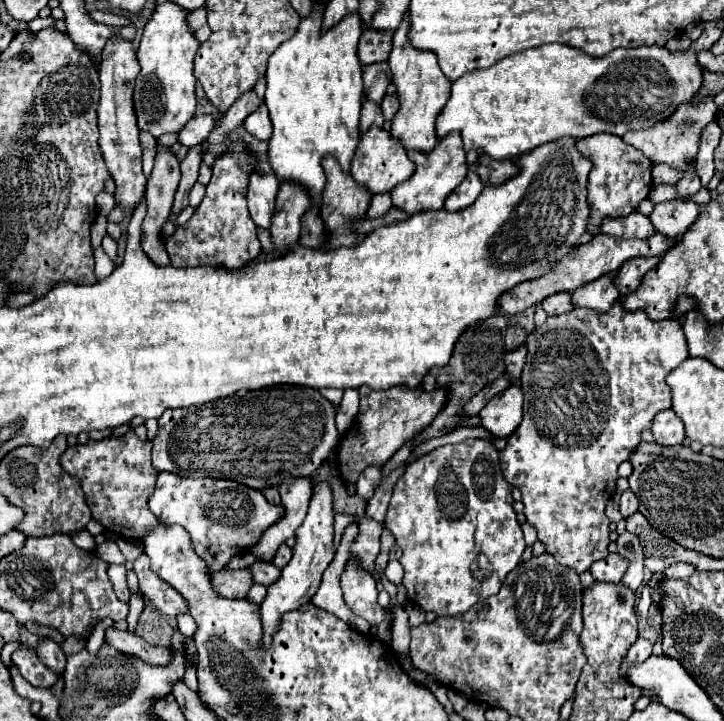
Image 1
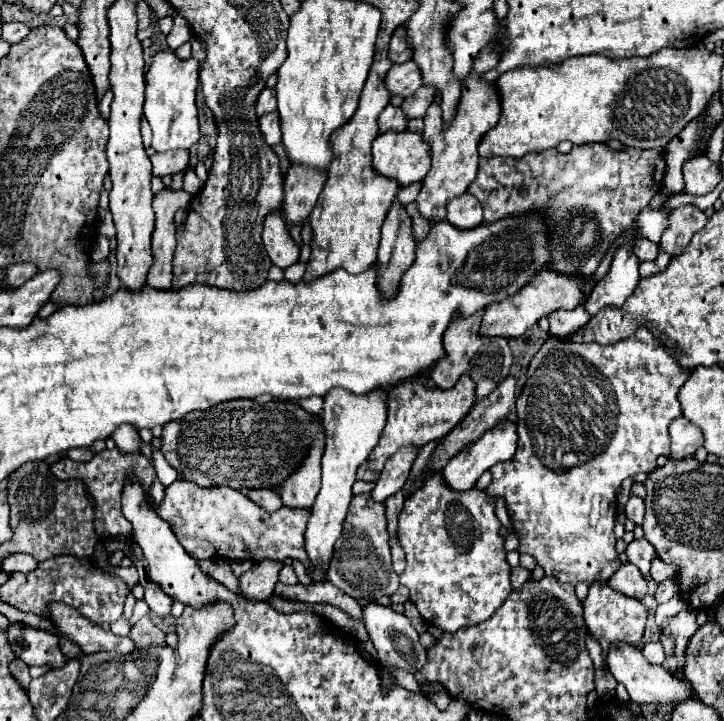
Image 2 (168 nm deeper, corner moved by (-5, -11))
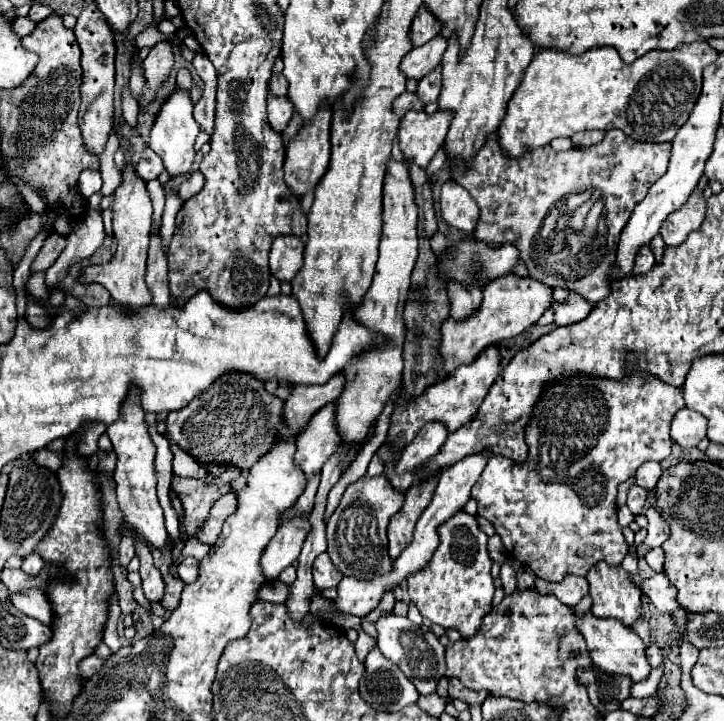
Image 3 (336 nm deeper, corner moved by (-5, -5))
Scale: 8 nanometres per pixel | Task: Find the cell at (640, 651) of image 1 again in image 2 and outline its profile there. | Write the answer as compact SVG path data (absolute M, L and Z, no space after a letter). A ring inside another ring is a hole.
M649 642L643 646L643 656L647 658L649 664L663 664L663 658L665 658L665 652L663 652L663 646L661 642Z

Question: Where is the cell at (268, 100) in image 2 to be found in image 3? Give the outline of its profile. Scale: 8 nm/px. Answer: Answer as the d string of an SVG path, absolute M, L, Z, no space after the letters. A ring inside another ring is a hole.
M273 74L271 82L269 82L269 88L271 88L273 94L277 94L277 96L285 96L287 90L289 90L289 84L287 84L287 80L285 80L283 74Z

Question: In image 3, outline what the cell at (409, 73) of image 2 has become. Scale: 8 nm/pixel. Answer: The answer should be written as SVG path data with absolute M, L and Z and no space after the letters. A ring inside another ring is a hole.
M437 36L433 40L429 40L423 46L417 46L415 50L411 50L401 64L401 70L415 80L421 80L425 74L429 74L435 66L441 64L443 52L447 48L447 40L445 36Z

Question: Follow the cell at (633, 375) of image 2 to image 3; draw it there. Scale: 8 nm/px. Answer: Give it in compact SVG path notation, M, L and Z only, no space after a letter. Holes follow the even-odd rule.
M629 374L629 378L625 378L625 382L613 382L613 380L601 380L601 378L571 378L569 382L555 382L553 386L545 388L545 392L541 394L541 400L537 402L535 410L533 410L533 418L529 422L527 428L527 444L529 444L529 458L525 462L525 466L517 466L513 462L509 462L507 458L501 456L491 456L481 478L477 480L477 484L471 490L471 498L477 502L477 514L487 518L495 532L501 536L503 546L509 554L509 558L519 560L523 566L531 568L533 574L537 578L543 578L547 582L561 582L565 576L569 574L577 574L577 576L585 576L587 570L597 564L599 560L605 560L609 566L619 566L625 558L625 554L629 552L629 546L623 538L623 528L617 520L617 486L625 480L629 480L631 476L635 476L637 468L643 462L655 460L661 462L671 454L671 436L669 436L669 424L673 420L673 416L685 408L685 400L683 400L683 390L675 388L675 386L665 386L665 382L657 382L657 378L649 378L649 374Z

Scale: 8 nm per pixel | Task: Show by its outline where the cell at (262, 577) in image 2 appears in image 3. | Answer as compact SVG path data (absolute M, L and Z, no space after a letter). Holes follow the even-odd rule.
M295 516L289 522L285 520L279 524L277 534L269 542L261 558L261 566L263 566L267 580L275 580L283 568L291 566L299 558L309 530L311 530L309 516L305 518Z

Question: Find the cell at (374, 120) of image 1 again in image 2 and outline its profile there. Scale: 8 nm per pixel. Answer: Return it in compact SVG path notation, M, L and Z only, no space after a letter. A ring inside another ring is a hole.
M387 106L381 114L379 114L379 134L383 132L389 132L389 130L395 130L395 132L401 132L407 128L407 118L403 116L401 108L395 108L395 106Z

